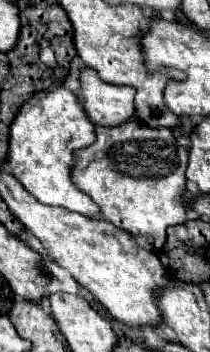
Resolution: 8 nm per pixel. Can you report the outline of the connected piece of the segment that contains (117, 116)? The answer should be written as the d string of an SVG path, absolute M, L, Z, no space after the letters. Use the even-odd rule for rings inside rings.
M96 71L80 73L80 101L88 117L102 127L116 127L134 117L134 95L130 85L112 85L98 77Z

